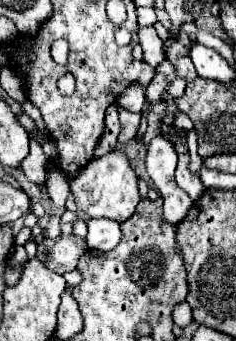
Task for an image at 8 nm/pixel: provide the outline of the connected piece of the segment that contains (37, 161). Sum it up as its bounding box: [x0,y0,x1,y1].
[22,134,46,186]

